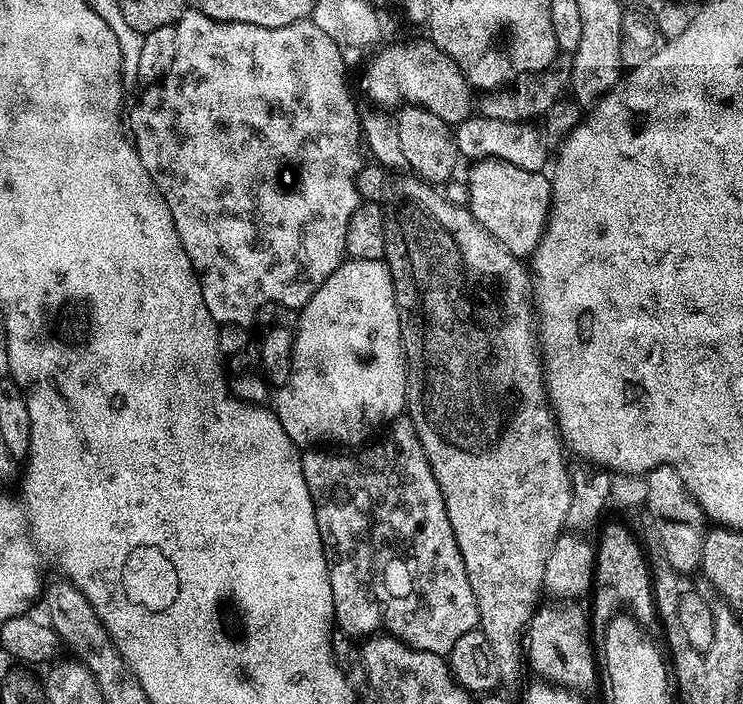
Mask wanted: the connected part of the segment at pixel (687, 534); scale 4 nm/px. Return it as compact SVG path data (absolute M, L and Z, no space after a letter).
M668 464L652 468L646 473L649 496L646 509L656 523L656 536L660 539L660 548L664 551L667 567L679 574L692 572L701 567L703 562L703 540L706 533L706 517L704 508L686 490L686 482L682 482L682 474Z

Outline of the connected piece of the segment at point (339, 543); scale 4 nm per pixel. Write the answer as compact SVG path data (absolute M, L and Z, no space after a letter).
M407 414L400 415L398 419L392 421L390 427L379 439L361 447L357 451L361 451L357 456L339 456L336 453L339 451L336 450L308 450L300 458L302 474L306 478L306 486L310 490L310 498L314 502L318 534L322 538L324 557L330 574L330 590L334 594L334 610L332 611L334 624L339 631L347 632L353 638L364 638L369 634L379 633L383 629L387 635L396 637L403 644L409 644L411 648L417 648L435 656L447 657L452 651L454 642L458 642L458 638L462 638L462 634L473 631L480 622L478 606L470 588L466 566L462 562L462 554L458 550L458 542L454 538L450 518L446 514L446 502L442 498L442 490L430 470L426 454L422 450L422 442L414 430L410 417Z

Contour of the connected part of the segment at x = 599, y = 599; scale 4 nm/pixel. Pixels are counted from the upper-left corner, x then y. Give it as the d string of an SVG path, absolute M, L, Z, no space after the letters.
M608 524L600 532L600 545L595 545L596 562L594 565L594 584L596 597L592 600L590 616L593 621L605 619L604 612L612 614L619 604L625 604L627 611L641 622L655 617L656 607L653 604L652 573L650 563L644 557L636 536L624 524Z

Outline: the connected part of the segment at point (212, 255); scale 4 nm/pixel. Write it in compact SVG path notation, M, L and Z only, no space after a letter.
M186 10L182 14L182 18L176 21L175 25L176 33L178 34L178 47L176 53L174 53L174 66L170 66L170 70L160 81L149 84L143 89L144 93L140 96L140 105L132 112L130 136L136 145L138 154L142 158L142 166L146 166L146 174L150 174L156 191L164 196L166 206L174 218L174 226L178 230L178 238L182 238L182 246L194 266L196 276L200 279L202 298L206 298L206 310L210 310L210 314L216 319L217 325L236 325L247 329L251 326L250 324L255 322L260 308L266 307L267 304L281 304L282 307L293 308L293 310L303 308L304 304L310 302L310 298L316 293L318 286L322 286L322 282L326 282L326 278L330 278L330 274L334 274L334 270L338 270L338 266L344 263L346 259L346 226L350 226L350 218L354 214L354 210L362 202L359 191L356 188L356 178L362 167L362 160L360 160L360 148L362 150L362 112L360 108L356 109L356 104L352 101L352 92L348 89L347 78L344 77L346 67L342 54L339 53L338 46L334 44L333 39L325 31L320 30L318 26L313 24L311 19L299 20L293 24L278 26L277 28L267 28L266 26L254 26L253 24L243 24L242 22L230 22L229 20L215 20L201 12Z

